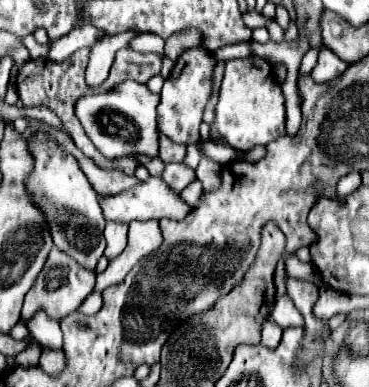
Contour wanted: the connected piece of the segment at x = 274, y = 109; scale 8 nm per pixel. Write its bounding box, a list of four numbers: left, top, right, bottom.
[210,55,286,151]

